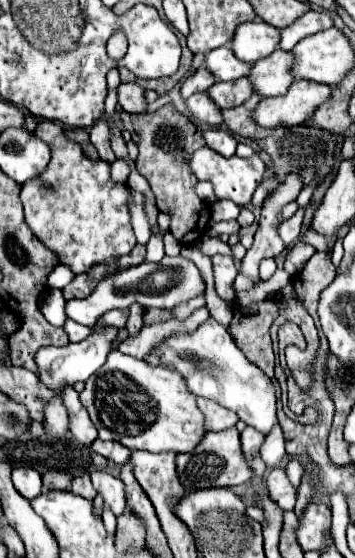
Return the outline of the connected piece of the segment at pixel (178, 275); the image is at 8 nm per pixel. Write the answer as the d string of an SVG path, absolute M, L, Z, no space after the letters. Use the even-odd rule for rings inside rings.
M164 256L162 262L152 264L152 262L142 262L138 266L132 268L124 268L120 272L114 272L112 276L106 276L104 280L100 280L100 284L96 286L96 292L92 292L88 298L82 300L68 300L66 304L66 314L68 318L72 318L78 324L84 326L94 326L96 320L110 310L126 310L130 308L134 302L140 304L142 308L174 308L180 302L186 302L198 294L204 294L204 280L198 272L198 268L182 258L170 258Z

